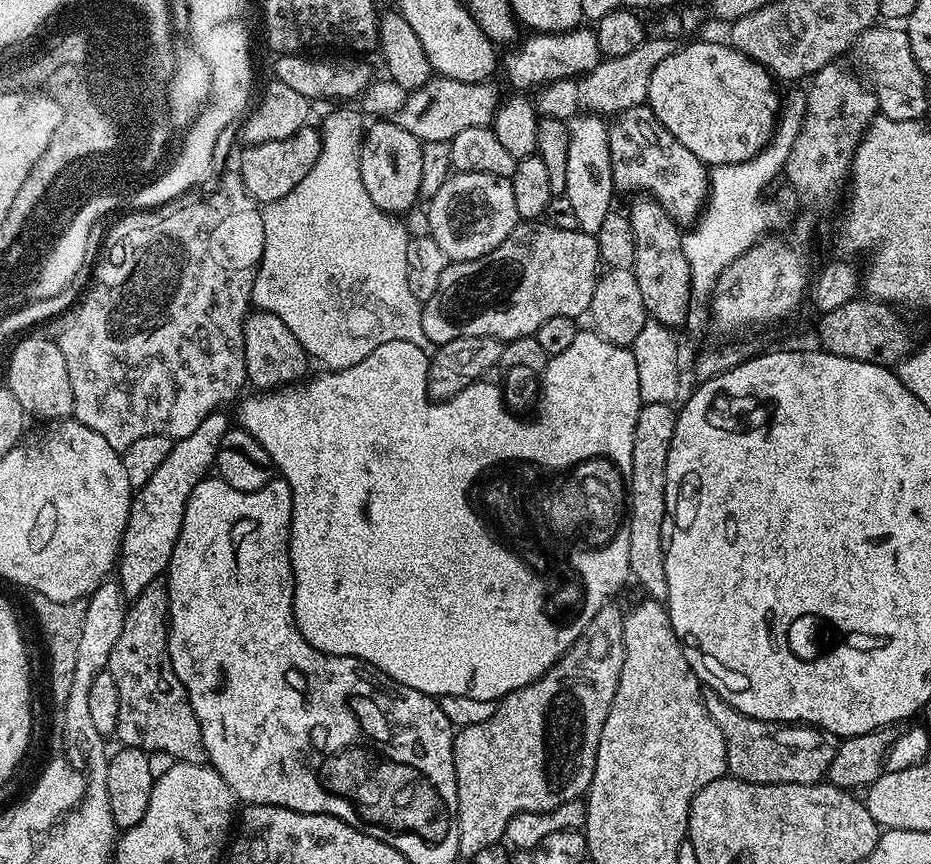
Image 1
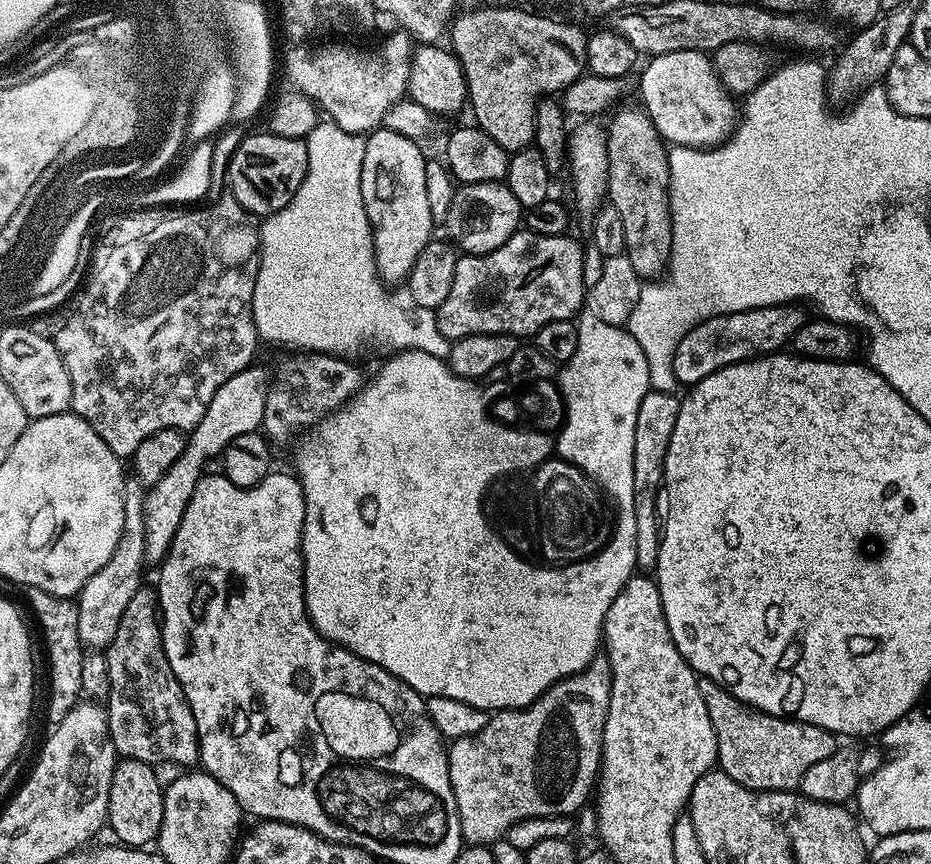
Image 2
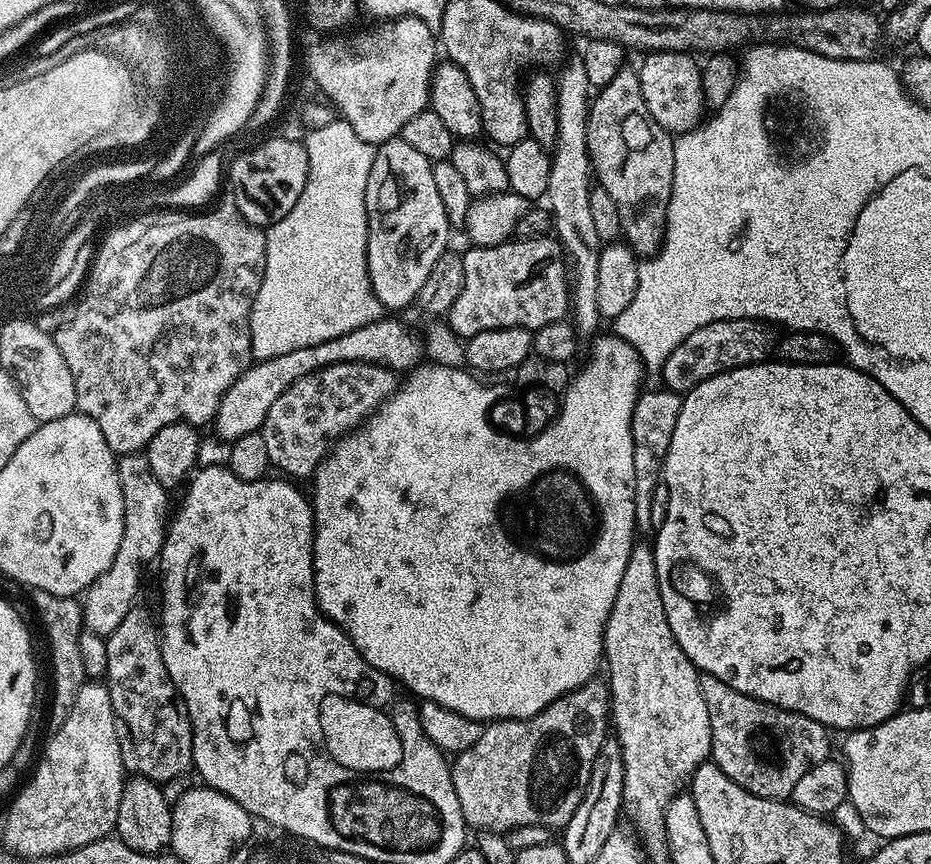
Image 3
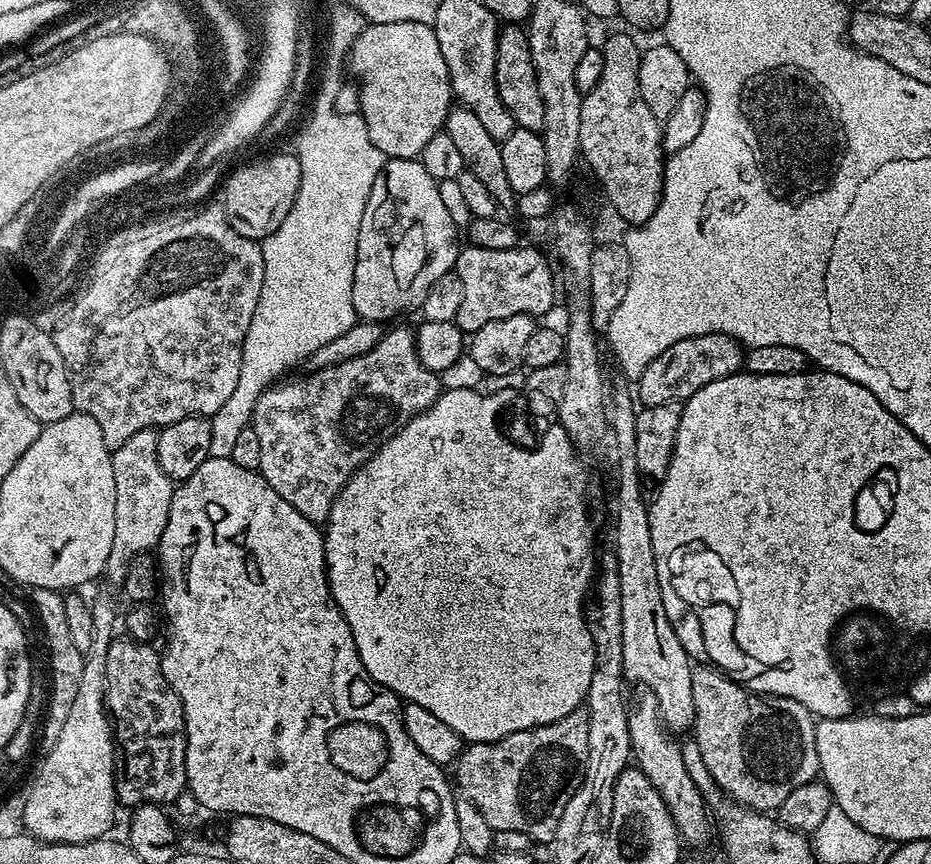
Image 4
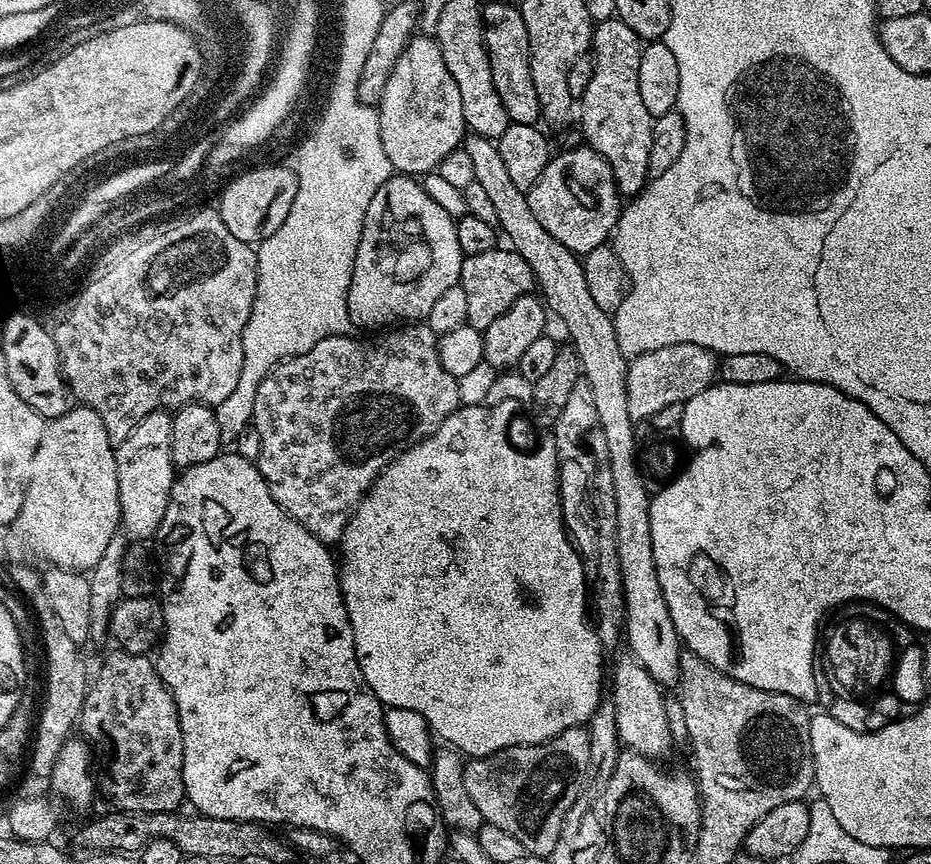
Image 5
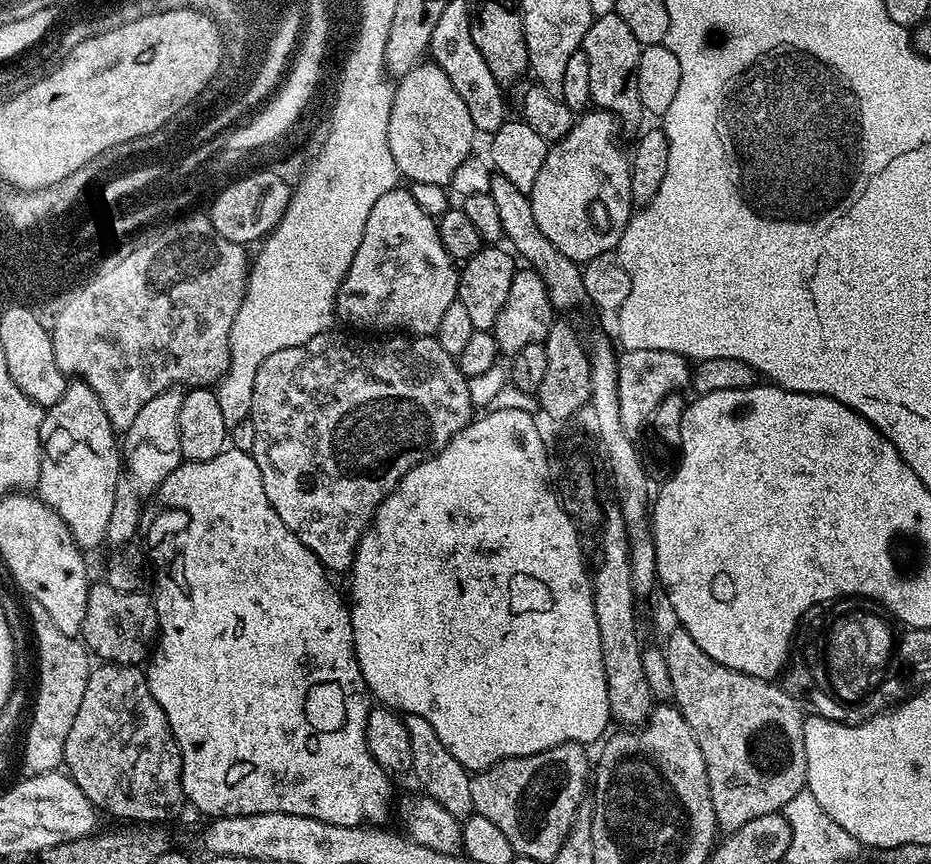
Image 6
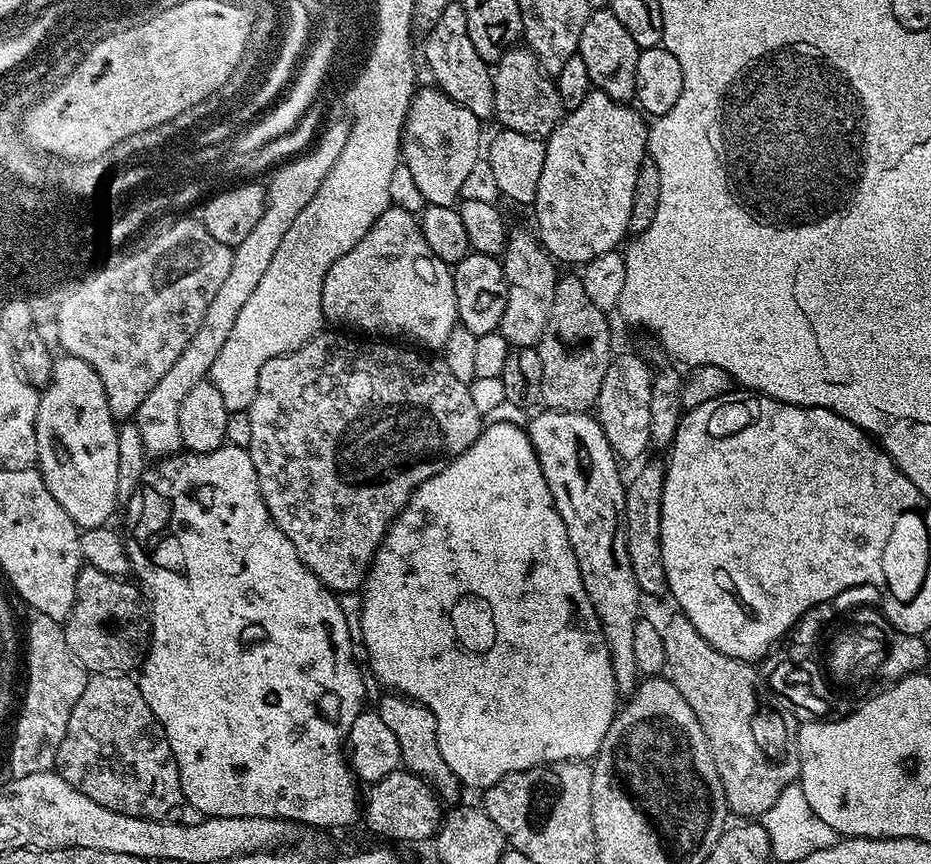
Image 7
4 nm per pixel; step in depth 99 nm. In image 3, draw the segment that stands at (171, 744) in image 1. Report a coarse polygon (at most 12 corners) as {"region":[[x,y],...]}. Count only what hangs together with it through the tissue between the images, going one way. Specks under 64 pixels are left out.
{"region":[[140,606],[106,638],[125,769],[174,779],[192,720]]}

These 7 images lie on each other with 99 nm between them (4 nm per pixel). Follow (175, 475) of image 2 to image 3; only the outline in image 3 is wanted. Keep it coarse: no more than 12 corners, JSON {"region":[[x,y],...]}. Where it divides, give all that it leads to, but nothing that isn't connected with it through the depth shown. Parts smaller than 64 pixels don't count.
{"region":[[381,318],[249,363],[220,399],[215,435],[258,432],[294,382],[335,364],[411,370],[426,344]]}

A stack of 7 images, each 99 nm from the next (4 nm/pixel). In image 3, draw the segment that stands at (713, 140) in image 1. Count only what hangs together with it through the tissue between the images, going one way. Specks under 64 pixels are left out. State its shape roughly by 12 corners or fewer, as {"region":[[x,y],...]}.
{"region":[[649,52],[642,98],[667,132],[705,111],[701,69],[687,52]]}

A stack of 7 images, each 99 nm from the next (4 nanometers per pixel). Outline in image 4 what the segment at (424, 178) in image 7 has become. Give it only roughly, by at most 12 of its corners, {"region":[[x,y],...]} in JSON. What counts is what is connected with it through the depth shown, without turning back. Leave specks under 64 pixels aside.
{"region":[[369,23],[346,55],[359,116],[411,160],[454,100],[432,24]]}

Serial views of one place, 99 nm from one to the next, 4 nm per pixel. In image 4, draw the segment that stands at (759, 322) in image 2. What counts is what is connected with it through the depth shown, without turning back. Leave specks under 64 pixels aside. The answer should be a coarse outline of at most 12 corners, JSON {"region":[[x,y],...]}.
{"region":[[726,332],[682,338],[644,367],[639,403],[688,400],[741,371]]}

